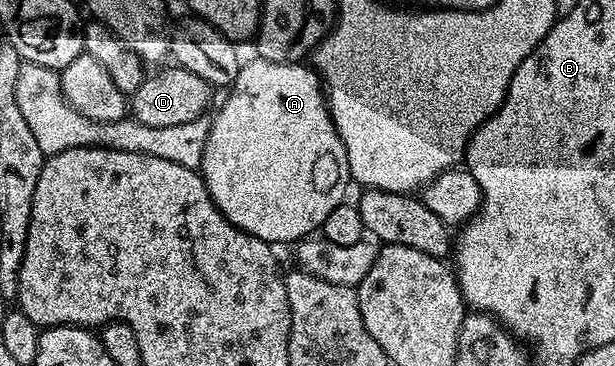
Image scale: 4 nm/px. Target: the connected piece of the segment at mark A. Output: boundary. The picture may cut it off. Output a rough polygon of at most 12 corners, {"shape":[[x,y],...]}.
{"shape":[[245,62],[199,172],[263,243],[315,236],[352,179],[319,75]]}

